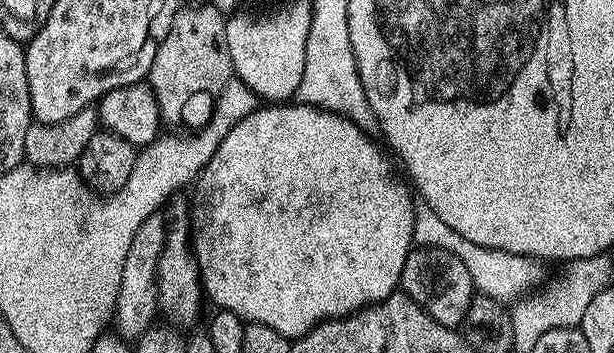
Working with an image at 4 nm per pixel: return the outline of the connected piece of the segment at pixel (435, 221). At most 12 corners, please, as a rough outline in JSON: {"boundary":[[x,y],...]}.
{"boundary":[[415,204],[413,243],[456,255],[476,292],[504,305],[545,279],[540,260],[461,237]]}

